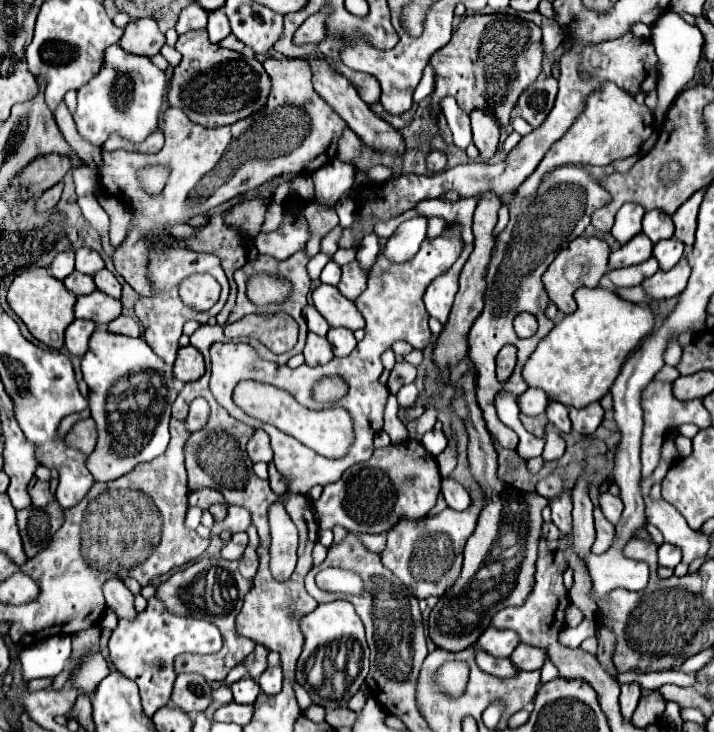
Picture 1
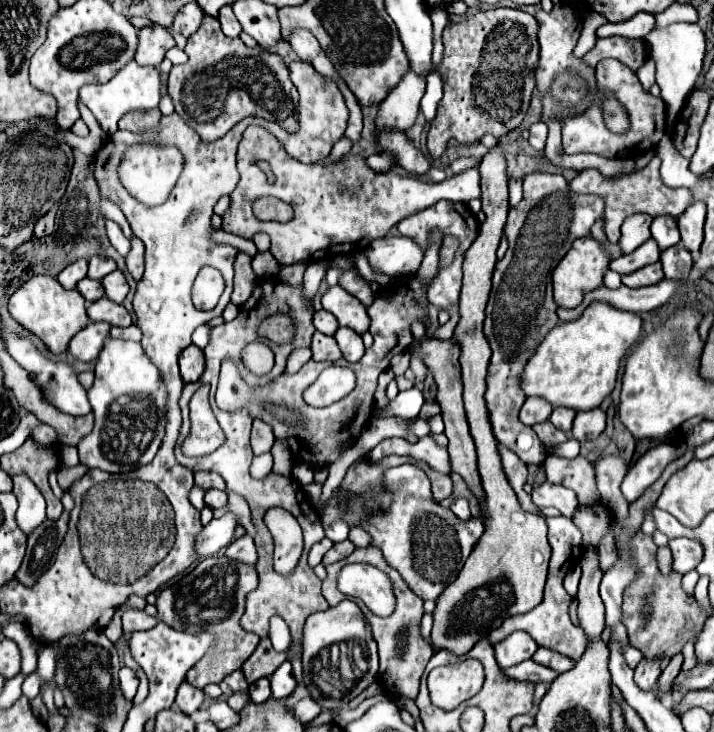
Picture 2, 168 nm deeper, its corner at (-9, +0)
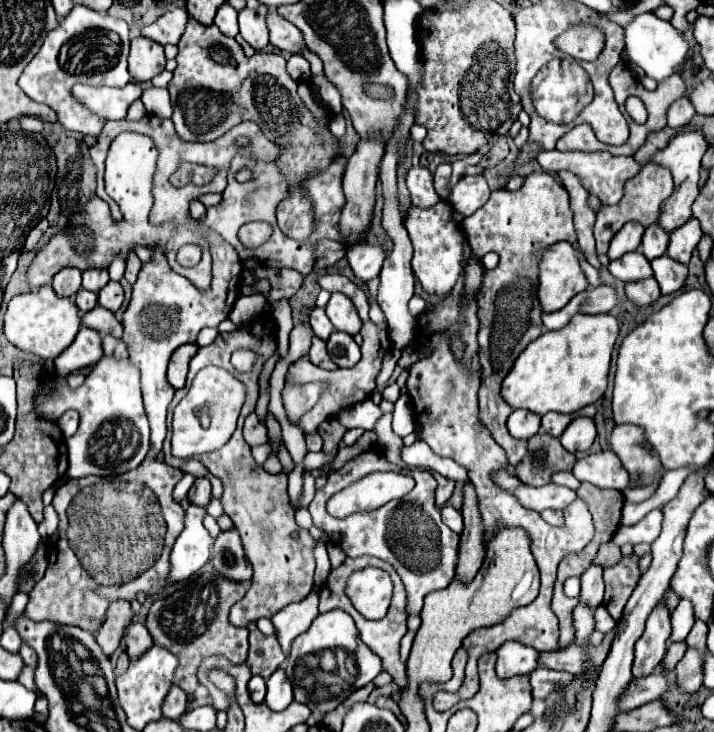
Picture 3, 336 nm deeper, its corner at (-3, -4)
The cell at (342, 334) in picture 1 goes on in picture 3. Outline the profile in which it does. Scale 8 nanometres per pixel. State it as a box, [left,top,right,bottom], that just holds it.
[328,331,360,367]

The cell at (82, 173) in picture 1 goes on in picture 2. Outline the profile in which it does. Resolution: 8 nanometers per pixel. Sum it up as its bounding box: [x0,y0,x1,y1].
[100,197,132,239]

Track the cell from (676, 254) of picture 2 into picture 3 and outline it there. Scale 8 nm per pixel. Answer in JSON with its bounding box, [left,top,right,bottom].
[652,255,688,295]

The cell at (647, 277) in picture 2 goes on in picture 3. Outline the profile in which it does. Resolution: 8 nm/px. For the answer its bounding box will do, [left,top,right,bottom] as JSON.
[626,277,660,307]

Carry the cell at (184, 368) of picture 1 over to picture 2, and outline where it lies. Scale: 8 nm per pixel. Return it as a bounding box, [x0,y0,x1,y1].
[178,345,206,383]

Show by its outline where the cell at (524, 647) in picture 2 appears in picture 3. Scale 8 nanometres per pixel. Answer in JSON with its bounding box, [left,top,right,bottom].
[496,641,540,677]

